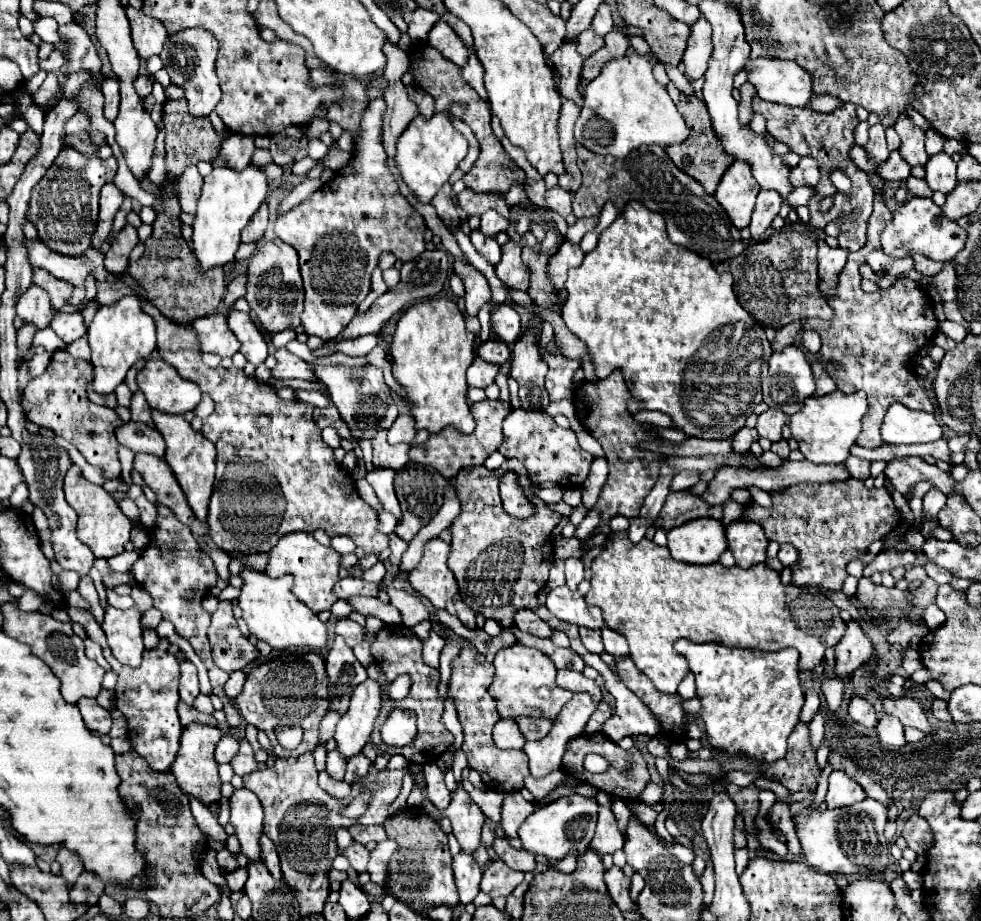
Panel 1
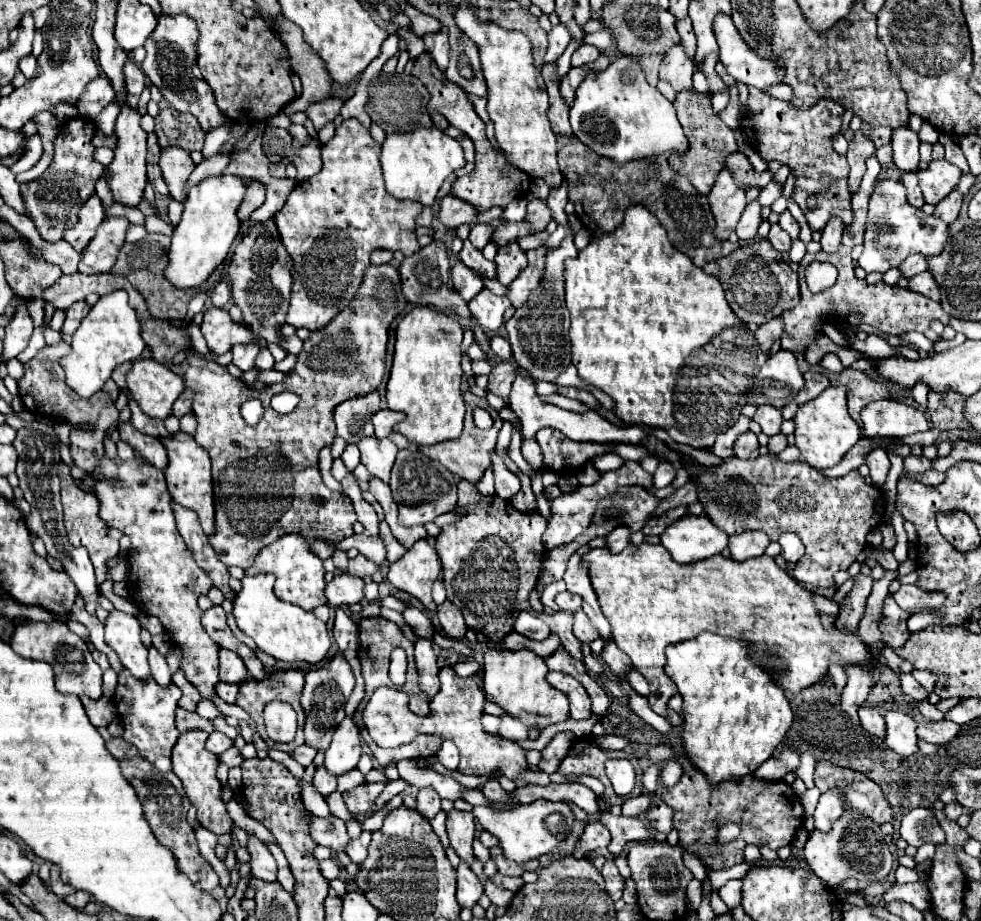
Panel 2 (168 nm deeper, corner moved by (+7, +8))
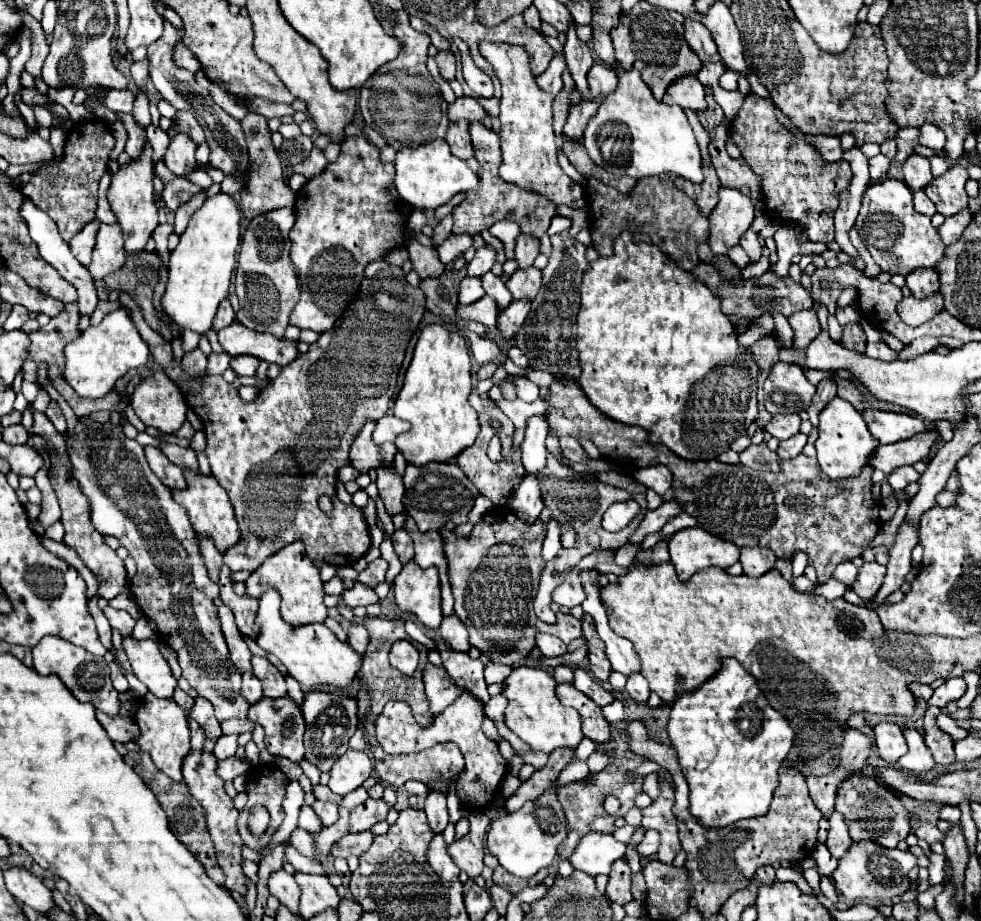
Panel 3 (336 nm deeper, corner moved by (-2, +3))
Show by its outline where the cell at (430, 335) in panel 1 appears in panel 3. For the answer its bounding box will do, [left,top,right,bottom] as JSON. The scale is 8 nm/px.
[392,324,480,466]

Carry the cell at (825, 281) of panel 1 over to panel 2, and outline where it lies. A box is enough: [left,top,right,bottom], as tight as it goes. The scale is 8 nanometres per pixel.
[821,217,845,253]

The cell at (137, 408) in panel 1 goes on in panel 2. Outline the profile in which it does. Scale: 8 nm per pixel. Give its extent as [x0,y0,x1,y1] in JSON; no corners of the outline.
[129,399,169,439]

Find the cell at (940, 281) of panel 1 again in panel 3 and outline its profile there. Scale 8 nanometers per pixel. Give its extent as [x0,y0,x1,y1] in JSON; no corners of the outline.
[898,292,944,326]

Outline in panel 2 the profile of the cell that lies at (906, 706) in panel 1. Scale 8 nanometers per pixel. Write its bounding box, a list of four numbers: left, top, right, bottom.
[913,715,959,745]

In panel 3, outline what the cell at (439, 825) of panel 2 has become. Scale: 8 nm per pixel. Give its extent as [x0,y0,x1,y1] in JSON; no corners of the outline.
[428,834,460,880]

